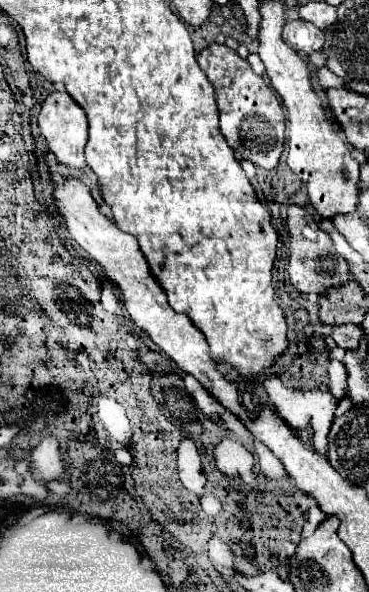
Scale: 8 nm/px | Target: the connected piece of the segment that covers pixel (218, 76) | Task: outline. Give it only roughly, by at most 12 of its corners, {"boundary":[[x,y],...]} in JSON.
{"boundary":[[217,42],[197,62],[215,88],[221,132],[285,142],[275,92]]}

